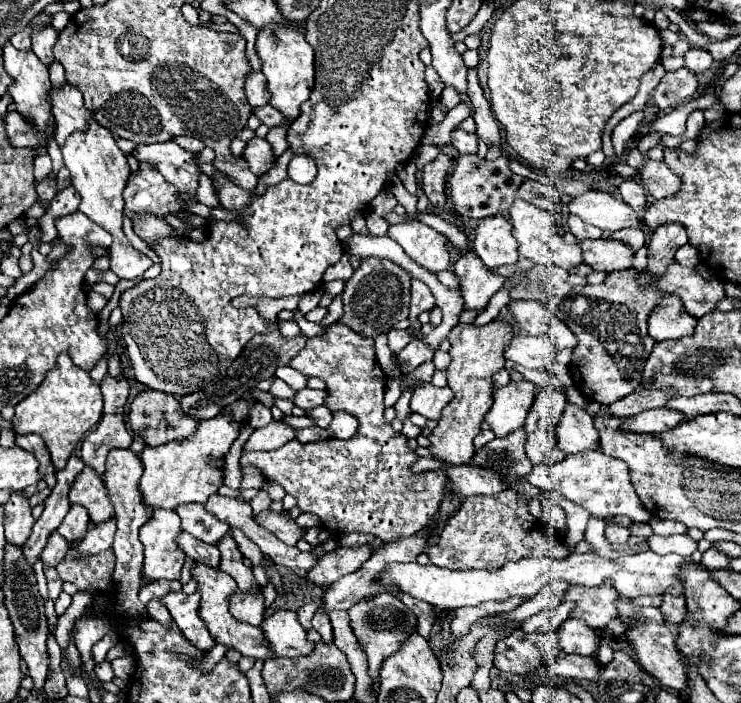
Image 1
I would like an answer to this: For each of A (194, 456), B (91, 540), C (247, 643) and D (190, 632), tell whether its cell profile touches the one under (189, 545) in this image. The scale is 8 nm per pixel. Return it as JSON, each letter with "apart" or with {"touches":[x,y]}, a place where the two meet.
{"A":"apart","B":"apart","C":{"touches":[208,565]},"D":"apart"}

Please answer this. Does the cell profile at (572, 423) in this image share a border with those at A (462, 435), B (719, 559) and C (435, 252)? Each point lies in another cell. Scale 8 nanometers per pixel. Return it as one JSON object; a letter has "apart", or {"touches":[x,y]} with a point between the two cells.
{"A":"apart","B":"apart","C":"apart"}

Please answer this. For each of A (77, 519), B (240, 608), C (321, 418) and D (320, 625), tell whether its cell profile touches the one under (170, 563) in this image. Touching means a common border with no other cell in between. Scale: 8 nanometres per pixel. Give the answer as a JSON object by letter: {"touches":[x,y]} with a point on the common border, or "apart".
{"A":"apart","B":"apart","C":"apart","D":"apart"}

